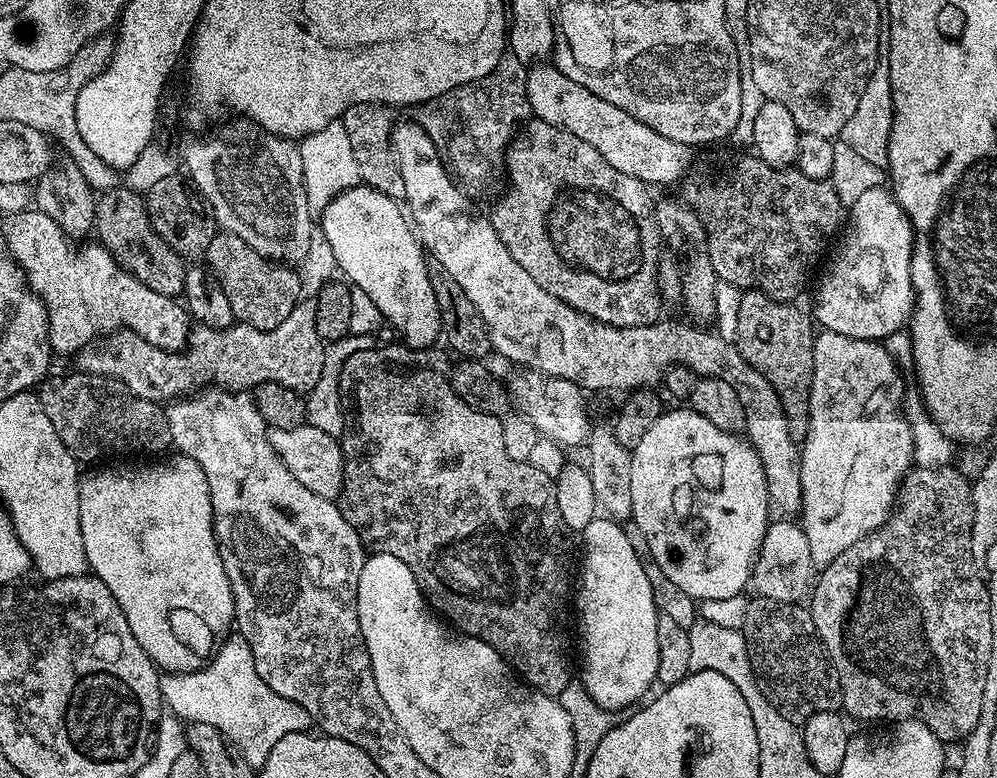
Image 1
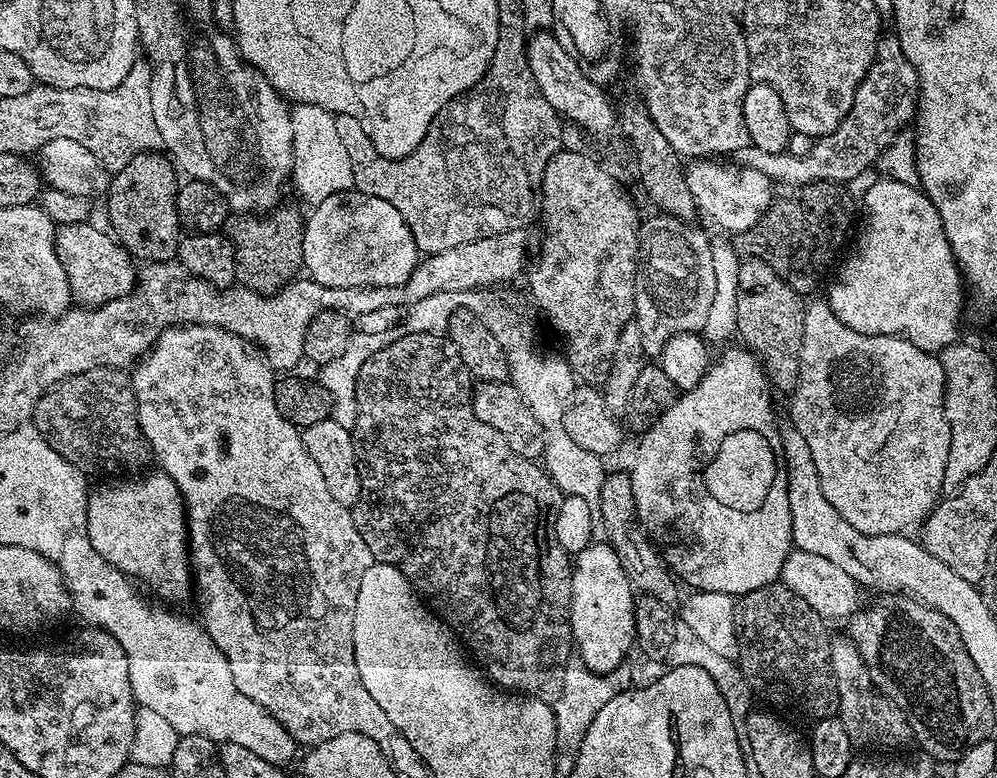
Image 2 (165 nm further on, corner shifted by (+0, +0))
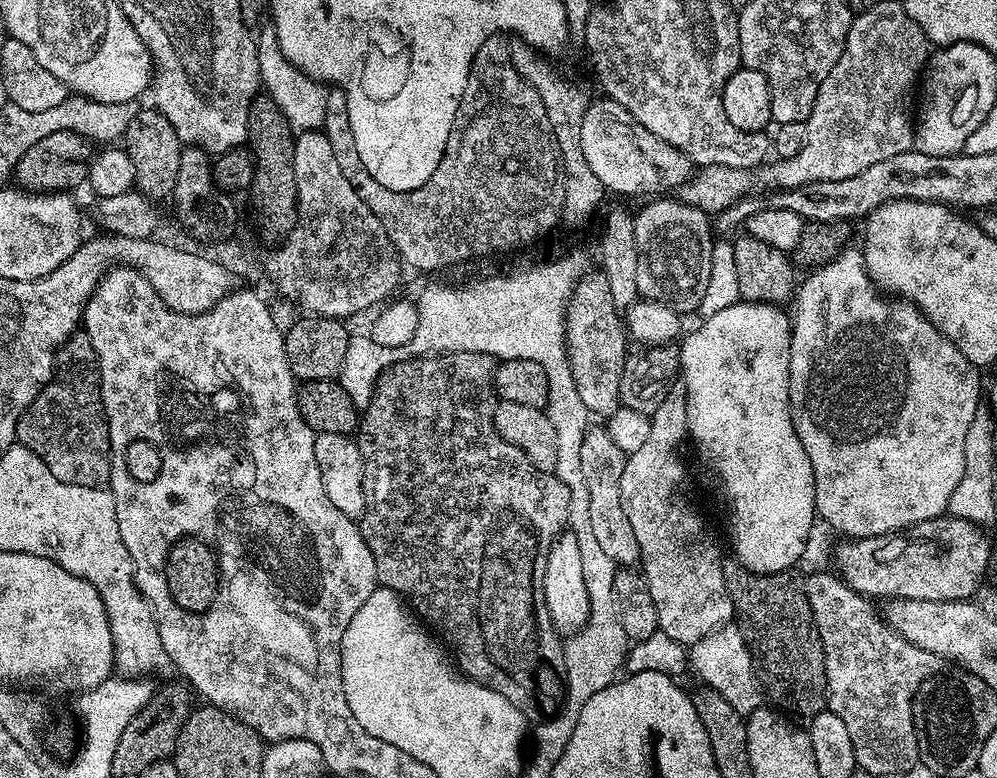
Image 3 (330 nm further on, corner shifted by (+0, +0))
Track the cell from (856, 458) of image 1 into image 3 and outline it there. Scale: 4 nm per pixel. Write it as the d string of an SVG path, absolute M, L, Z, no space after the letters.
M845 247L833 260L828 260L807 273L804 281L799 281L794 292L796 316L791 317L792 341L790 342L790 378L788 379L788 397L794 430L798 434L798 442L802 442L802 450L806 450L806 458L810 458L810 466L814 470L814 494L816 495L816 515L825 520L844 538L863 538L865 536L884 536L888 532L897 532L900 528L913 528L918 522L933 520L948 512L950 494L954 494L954 486L962 478L962 470L966 470L966 430L974 420L974 414L981 411L980 376L981 369L972 364L946 338L940 329L916 309L911 300L893 298L878 291L868 277L864 268L864 253L859 247Z

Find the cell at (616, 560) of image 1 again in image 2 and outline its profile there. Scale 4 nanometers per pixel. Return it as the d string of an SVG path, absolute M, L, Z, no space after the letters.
M593 542L586 550L575 553L572 570L572 639L579 663L585 664L591 672L612 672L629 659L628 651L634 648L636 638L636 600L634 585L624 571L624 564L618 562L618 554L607 542Z

